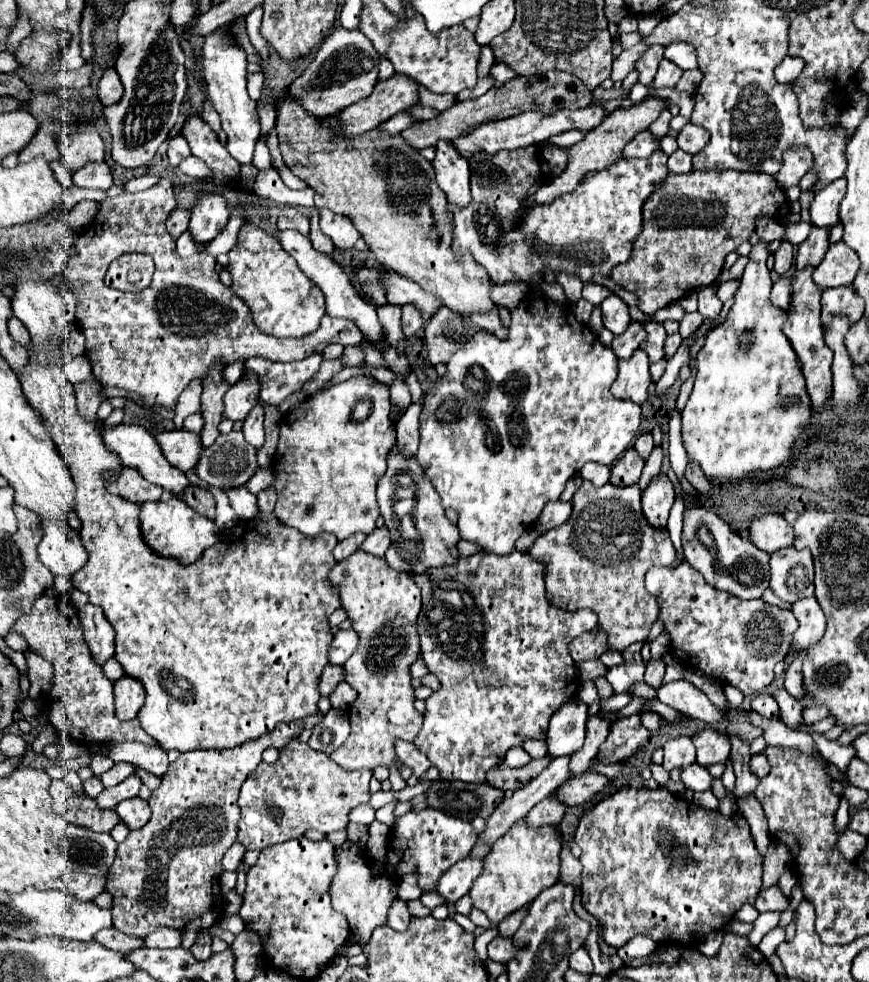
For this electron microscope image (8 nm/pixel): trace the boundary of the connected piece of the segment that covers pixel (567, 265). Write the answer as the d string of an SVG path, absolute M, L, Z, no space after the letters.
M524 147L514 151L500 151L496 155L488 153L476 153L470 159L470 187L472 187L472 203L466 209L454 209L450 205L450 211L454 213L454 243L452 249L460 253L472 253L474 259L490 273L492 281L502 285L506 281L536 281L544 269L550 271L564 269L576 273L582 281L590 281L592 273L598 271L604 277L608 277L610 269L618 263L624 263L630 257L632 241L642 231L642 203L658 185L662 183L662 177L666 177L668 155L664 155L660 149L658 153L650 155L648 159L620 159L602 173L592 173L590 177L584 177L582 185L560 199L554 199L550 205L536 205L530 211L524 213L522 223L516 225L514 217L518 215L522 201L536 193L542 185L542 169L540 159L536 157L536 147Z

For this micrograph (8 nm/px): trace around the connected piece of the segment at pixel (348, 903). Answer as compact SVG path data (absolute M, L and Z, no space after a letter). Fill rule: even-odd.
M346 841L342 847L338 847L336 853L336 861L338 861L338 873L334 875L330 893L332 893L332 907L346 915L352 933L352 943L358 945L366 945L370 941L370 935L376 927L384 927L386 925L386 917L388 917L388 909L396 899L396 883L392 883L386 877L376 877L370 873L370 867L366 865L364 853L358 845ZM368 915L368 921L366 921ZM368 923L368 925L366 925Z

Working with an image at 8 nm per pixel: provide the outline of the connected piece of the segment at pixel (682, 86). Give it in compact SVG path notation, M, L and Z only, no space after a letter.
M692 69L692 71L684 71L680 81L674 85L676 91L688 91L692 93L698 87L698 81L702 79L702 71L700 69Z

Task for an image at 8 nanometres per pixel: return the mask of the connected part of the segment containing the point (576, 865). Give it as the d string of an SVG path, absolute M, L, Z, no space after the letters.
M566 841L562 843L560 863L562 863L562 869L560 869L560 881L578 887L578 883L580 883L580 873L582 873L582 865L580 865L580 861L570 853L570 847L568 847Z

